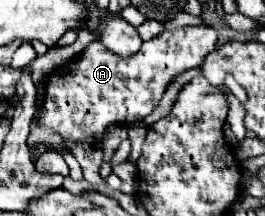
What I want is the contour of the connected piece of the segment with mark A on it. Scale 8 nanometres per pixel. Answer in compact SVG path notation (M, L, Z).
M185 26L177 30L165 30L163 34L147 40L141 44L141 50L133 56L119 56L107 50L101 42L91 42L75 60L59 68L57 72L47 78L45 86L45 100L39 114L39 124L51 128L53 132L61 134L65 140L71 142L85 142L85 144L99 144L105 130L111 124L133 124L145 120L149 112L153 112L165 92L165 88L173 82L175 76L187 72L189 68L201 66L205 56L213 52L217 46L217 32L211 26Z

